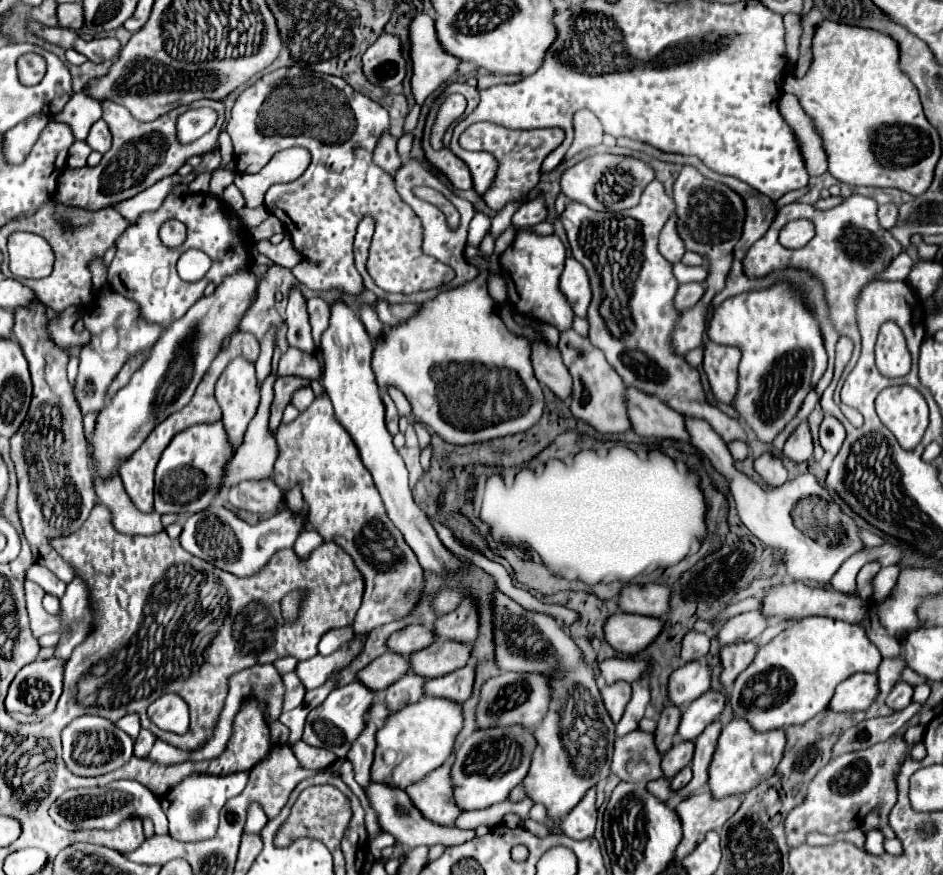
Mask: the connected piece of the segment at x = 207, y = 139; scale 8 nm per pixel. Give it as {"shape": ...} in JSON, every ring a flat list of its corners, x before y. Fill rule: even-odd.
{"shape":[[112,100,102,102,104,110,104,120,112,132,112,146,108,152,104,152,102,160,98,166,86,166,78,170,66,168,62,172,62,178,58,178,58,202,68,204,68,206,80,206,80,208,90,208,90,210,100,210,106,206,112,206,114,202,122,202,122,198,132,198,134,194,150,188,164,176,170,176,178,172,190,156,196,154,206,154,216,148,218,144,218,134,224,124,224,104,214,102,214,100,198,100,190,106,180,106,178,110,172,110,170,114,154,120,154,122,138,122,122,104,116,104],[200,106,210,106,218,112,218,122,216,126,198,138,192,144,180,144,176,138,176,120,180,114,184,114,188,108,200,108]]}

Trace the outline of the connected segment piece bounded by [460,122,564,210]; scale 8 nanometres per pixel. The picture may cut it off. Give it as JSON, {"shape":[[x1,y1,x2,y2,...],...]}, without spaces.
{"shape":[[476,122,468,126,460,136,460,146,466,150,484,150,498,160,498,172,492,186,484,192,482,200,492,208,500,210,510,200,520,200,524,192,530,192,539,182,544,158,562,144,564,132,560,128,543,128,533,130,508,130,490,122]]}

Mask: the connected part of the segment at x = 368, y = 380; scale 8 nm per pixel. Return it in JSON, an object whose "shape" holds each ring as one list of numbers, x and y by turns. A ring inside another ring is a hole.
{"shape":[[342,302,332,306,330,326,322,334,320,348,324,354,322,384,334,404,334,414,336,414,338,422,342,422,342,426,348,430,352,440,356,442,356,446,360,450,360,458,374,478,374,484,384,500,384,506,386,506,390,520,402,532,406,544,414,550,414,554,418,556,418,562,424,570,434,570,444,576,456,574,460,570,460,564,442,546,442,542,438,540,426,514,418,508,418,504,412,498,412,492,408,486,408,470,406,470,398,450,392,444,392,436,388,434,388,430,384,426,384,404,378,394,378,384,376,384,376,376,372,370,374,344,364,328,364,324,360,322,358,314,352,308,348,308]]}

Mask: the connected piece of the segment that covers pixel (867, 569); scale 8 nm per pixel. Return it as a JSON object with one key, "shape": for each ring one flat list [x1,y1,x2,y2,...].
{"shape":[[870,562,858,572,858,596,862,600,872,598,872,578,874,578,874,574,878,574,880,568,882,568,880,562]]}

